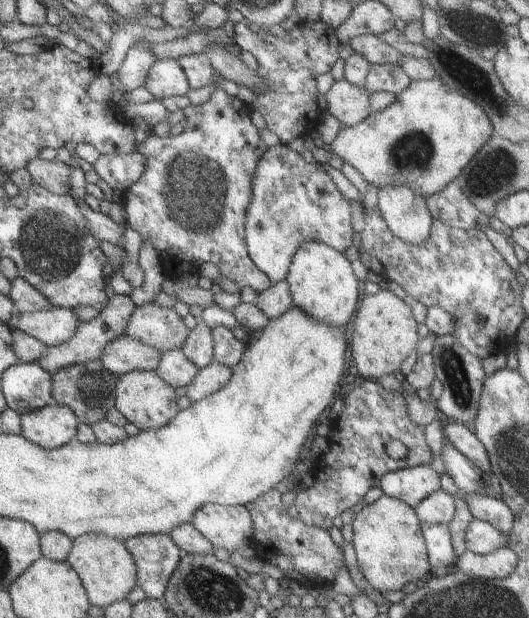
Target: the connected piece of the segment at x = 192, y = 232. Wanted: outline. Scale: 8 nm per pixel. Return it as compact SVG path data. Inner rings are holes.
M214 86L208 100L201 103L183 109L184 130L180 134L158 138L151 133L136 146L136 153L144 156L144 172L121 192L125 226L128 224L136 231L141 242L146 240L154 246L165 277L178 280L186 274L186 264L200 268L202 263L210 263L217 268L221 278L230 279L240 290L251 288L257 295L267 290L271 281L248 260L244 248L244 220L250 201L250 178L267 147L250 121L247 106L228 96L222 88Z

